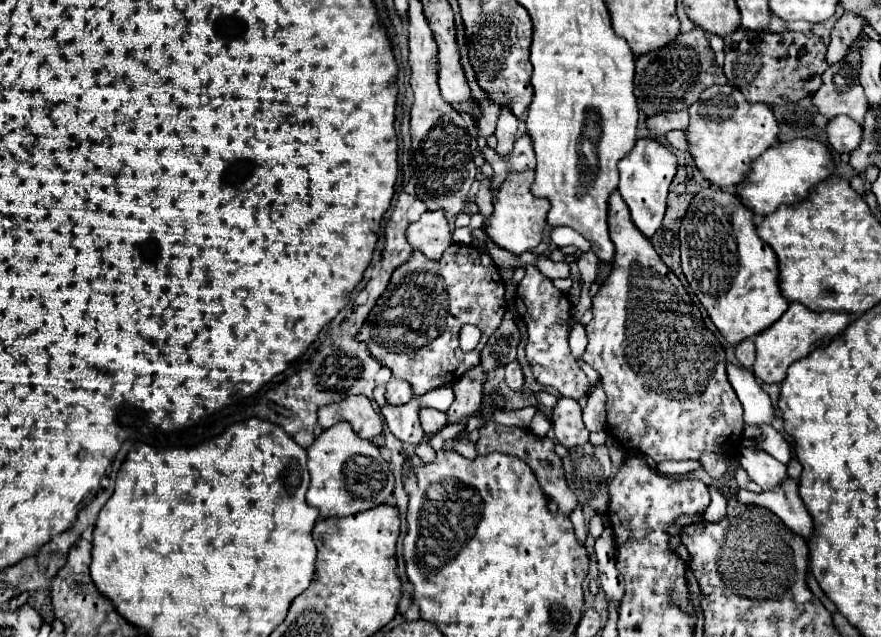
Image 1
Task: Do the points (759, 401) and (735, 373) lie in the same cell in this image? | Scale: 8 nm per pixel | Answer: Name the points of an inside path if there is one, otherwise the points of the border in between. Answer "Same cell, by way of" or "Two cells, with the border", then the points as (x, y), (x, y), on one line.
Same cell, by way of (744, 392)

